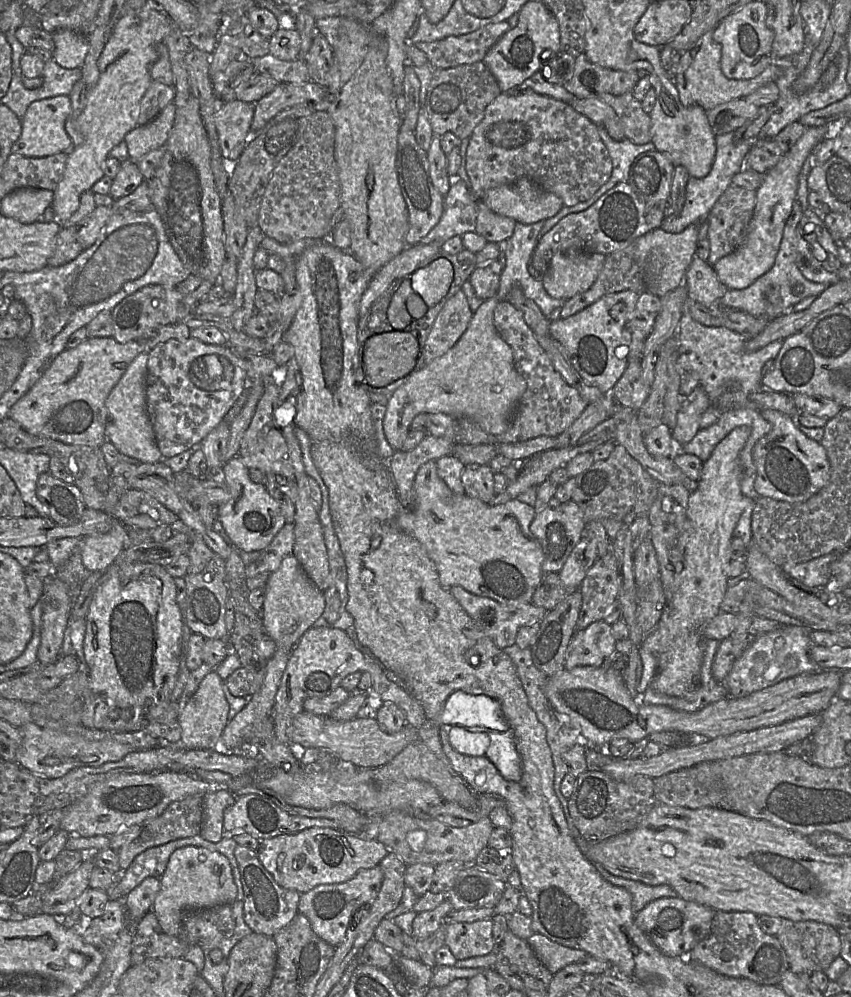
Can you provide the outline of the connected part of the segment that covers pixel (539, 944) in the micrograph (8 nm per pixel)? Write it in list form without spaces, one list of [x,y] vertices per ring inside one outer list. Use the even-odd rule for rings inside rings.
[[[534,933],[526,941],[552,974],[588,955],[583,950],[561,945],[540,933]]]

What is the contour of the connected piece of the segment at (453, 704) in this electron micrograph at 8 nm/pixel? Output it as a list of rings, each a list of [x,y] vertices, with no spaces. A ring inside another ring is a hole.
[[[455,691],[446,700],[439,716],[441,726],[483,727],[491,731],[507,730],[501,708],[495,699]]]

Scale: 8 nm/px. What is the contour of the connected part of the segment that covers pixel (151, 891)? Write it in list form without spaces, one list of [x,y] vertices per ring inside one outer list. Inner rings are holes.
[[[147,877],[124,897],[123,903],[128,920],[138,923],[151,911],[160,886],[159,877]]]

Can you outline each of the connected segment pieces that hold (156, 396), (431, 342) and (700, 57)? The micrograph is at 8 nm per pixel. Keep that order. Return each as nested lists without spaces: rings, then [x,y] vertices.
[[[170,339],[148,352],[146,378],[146,412],[153,426],[155,440],[163,459],[177,456],[193,446],[214,429],[245,391],[246,372],[239,366],[234,350],[228,344],[205,344],[197,339]]]
[[[461,290],[446,301],[437,314],[422,349],[422,367],[444,355],[467,329],[471,312]]]
[[[714,29],[707,31],[693,47],[683,52],[680,63],[676,67],[673,81],[677,87],[679,99],[684,106],[698,105],[707,111],[732,100],[744,99],[760,87],[776,82],[782,75],[783,69],[771,64],[755,78],[748,80],[728,79],[721,70],[721,45],[713,39],[713,31]]]

